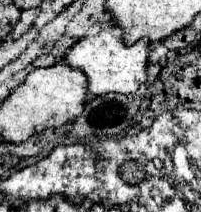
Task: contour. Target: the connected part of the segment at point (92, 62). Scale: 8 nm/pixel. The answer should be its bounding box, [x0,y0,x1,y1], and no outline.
[65,29,147,95]

